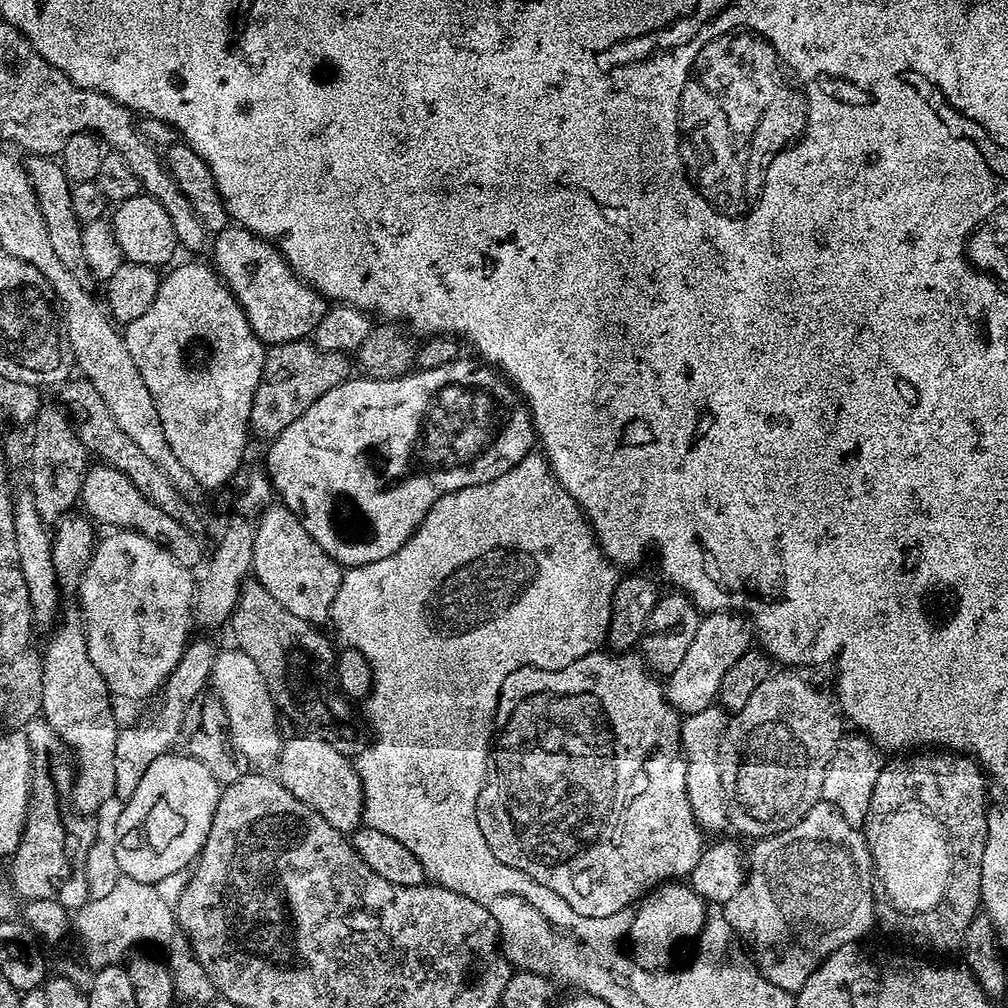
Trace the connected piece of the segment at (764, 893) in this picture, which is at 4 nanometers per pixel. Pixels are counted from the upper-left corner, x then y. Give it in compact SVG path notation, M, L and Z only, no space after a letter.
M823 802L810 806L806 818L802 818L802 822L790 826L790 830L782 830L777 836L766 836L757 839L753 844L756 845L754 845L749 852L747 849L746 852L746 875L744 878L744 885L738 890L738 894L734 894L734 898L730 898L728 904L723 905L722 911L733 933L735 933L739 939L741 936L741 938L752 947L753 958L751 957L751 959L754 961L755 967L760 969L761 974L770 982L774 982L774 986L778 986L782 990L795 994L802 990L802 986L806 986L810 974L814 974L816 967L830 954L834 954L834 950L838 950L847 944L855 944L863 941L863 936L866 935L871 928L874 928L874 877L872 875L872 855L868 852L868 844L864 841L863 831L861 831L859 827L851 825L837 810L834 804Z

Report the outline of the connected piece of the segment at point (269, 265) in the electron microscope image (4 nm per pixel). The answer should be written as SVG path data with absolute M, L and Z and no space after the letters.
M229 226L215 233L210 248L211 244L211 267L232 291L254 334L265 346L311 337L318 322L328 313L329 301L298 279L279 248L239 226Z

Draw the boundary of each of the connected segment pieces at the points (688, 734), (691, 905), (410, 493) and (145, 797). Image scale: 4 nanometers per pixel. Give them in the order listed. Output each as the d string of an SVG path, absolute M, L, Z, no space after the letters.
M713 706L698 710L698 714L684 716L680 721L680 747L688 766L688 796L693 816L705 833L720 832L729 827L724 787L720 777L722 741L726 727L723 708Z
M662 883L648 892L639 901L638 907L632 918L630 941L636 947L635 959L649 970L667 965L664 963L679 944L695 941L704 930L706 902L687 883Z
M476 358L464 359L451 360L446 362L446 366L434 366L434 370L412 370L389 380L367 378L344 380L338 386L334 386L334 390L326 390L326 394L322 394L322 398L318 398L318 402L314 402L314 406L310 406L310 410L302 414L302 418L290 422L290 426L286 426L286 430L282 430L282 434L267 445L266 471L269 480L272 481L275 495L291 512L295 512L300 517L302 526L306 526L310 538L317 540L334 557L341 569L366 566L370 562L378 562L396 552L416 533L416 527L420 525L422 518L426 518L430 506L434 506L438 498L454 490L462 490L466 486L490 482L501 476L503 472L509 472L518 462L522 462L522 458L526 458L533 451L537 439L527 403L522 402L516 389L495 368Z
M169 750L146 766L146 774L142 774L132 797L123 801L124 809L116 820L116 836L112 840L114 855L118 858L121 873L135 881L156 885L162 878L170 878L170 874L185 871L202 850L214 810L220 801L222 788L216 783L214 774L210 774L210 770L192 756L175 756L174 753Z

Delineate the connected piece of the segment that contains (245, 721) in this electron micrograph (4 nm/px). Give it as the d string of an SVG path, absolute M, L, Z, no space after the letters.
M229 646L228 649L217 651L216 661L212 667L210 675L210 688L216 691L215 699L218 701L221 710L226 714L228 719L228 735L232 738L232 745L236 747L236 751L244 757L245 761L253 769L268 770L275 765L280 758L280 750L282 747L282 735L280 736L280 728L276 725L278 721L278 713L276 711L276 703L270 698L270 690L266 686L266 682L262 678L258 666L254 666L254 662L250 659L250 654L241 652L235 646Z

